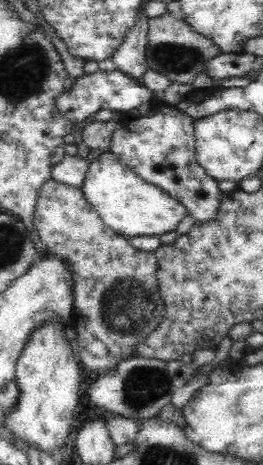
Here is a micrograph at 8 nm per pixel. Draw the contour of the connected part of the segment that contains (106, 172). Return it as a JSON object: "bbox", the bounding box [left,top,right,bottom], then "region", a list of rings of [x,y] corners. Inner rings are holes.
{"bbox":[81,153,188,238],"region":[[[113,153],[91,154],[81,193],[98,213],[103,224],[123,238],[159,236],[175,231],[188,211],[175,198],[156,185],[147,183],[133,170],[124,167]]]}

